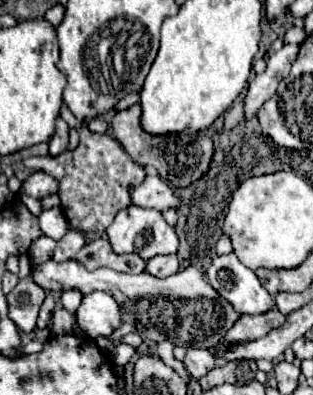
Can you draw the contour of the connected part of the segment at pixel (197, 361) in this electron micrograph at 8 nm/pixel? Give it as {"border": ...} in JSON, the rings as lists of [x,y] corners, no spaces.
{"border":[[[188,347],[186,357],[184,357],[184,365],[186,365],[188,373],[194,379],[200,379],[200,377],[204,377],[208,371],[212,371],[216,367],[216,359],[212,357],[212,353],[208,349],[204,351],[204,349]]]}

